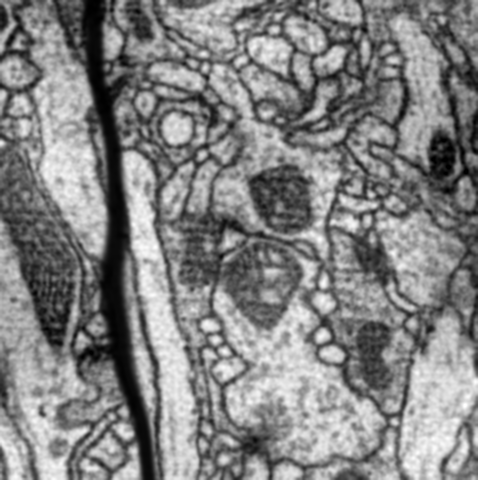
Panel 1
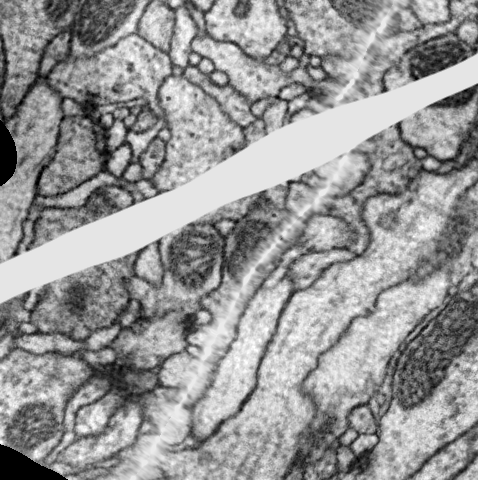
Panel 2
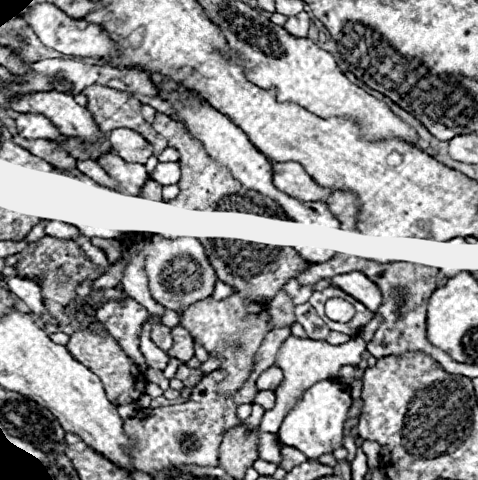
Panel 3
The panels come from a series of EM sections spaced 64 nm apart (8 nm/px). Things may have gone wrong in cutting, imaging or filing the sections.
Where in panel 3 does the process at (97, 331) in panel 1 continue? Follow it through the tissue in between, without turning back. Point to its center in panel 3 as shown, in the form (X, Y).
(297, 25)

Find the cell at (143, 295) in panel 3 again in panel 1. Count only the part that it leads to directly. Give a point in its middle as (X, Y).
(325, 304)

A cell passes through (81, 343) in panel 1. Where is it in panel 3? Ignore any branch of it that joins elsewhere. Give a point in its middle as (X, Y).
(285, 3)

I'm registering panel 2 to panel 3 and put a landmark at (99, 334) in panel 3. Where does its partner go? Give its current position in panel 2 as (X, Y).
(76, 193)

